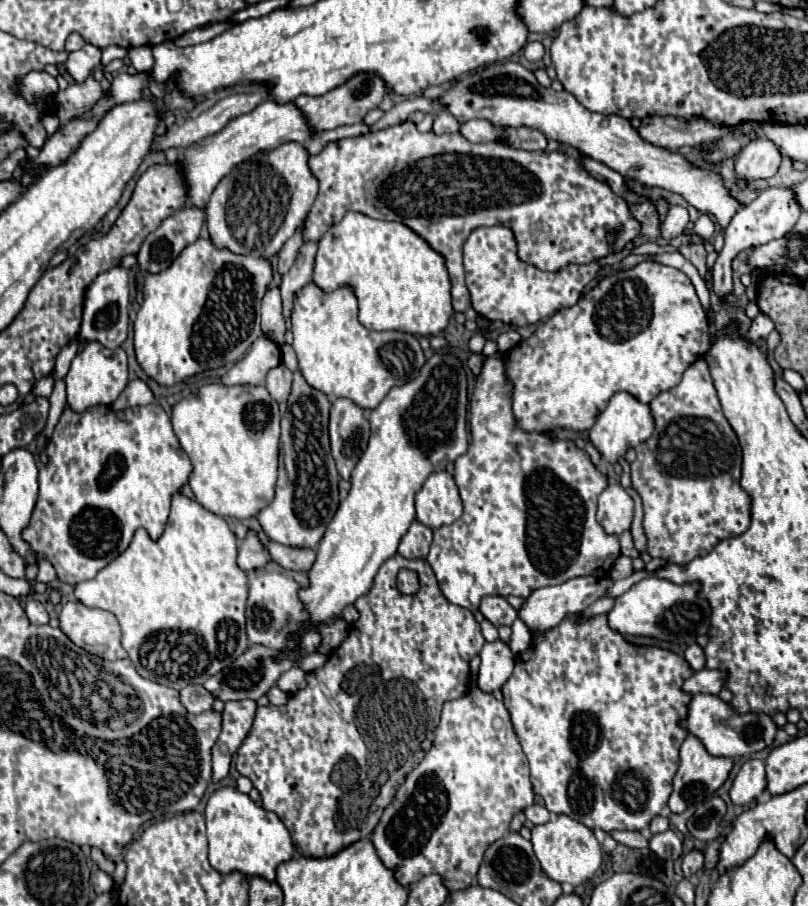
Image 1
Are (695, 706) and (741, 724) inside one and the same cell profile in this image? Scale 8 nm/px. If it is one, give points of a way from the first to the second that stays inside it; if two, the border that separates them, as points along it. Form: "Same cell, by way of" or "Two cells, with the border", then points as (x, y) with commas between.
Same cell, by way of (699, 703)

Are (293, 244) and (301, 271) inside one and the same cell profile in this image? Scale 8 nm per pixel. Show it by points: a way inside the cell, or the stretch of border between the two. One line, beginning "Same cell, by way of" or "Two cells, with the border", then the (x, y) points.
Two cells, with the border (280, 277), (283, 277), (292, 268), (292, 265), (294, 265), (296, 259), (298, 258), (300, 247), (303, 247), (303, 244), (305, 242)

